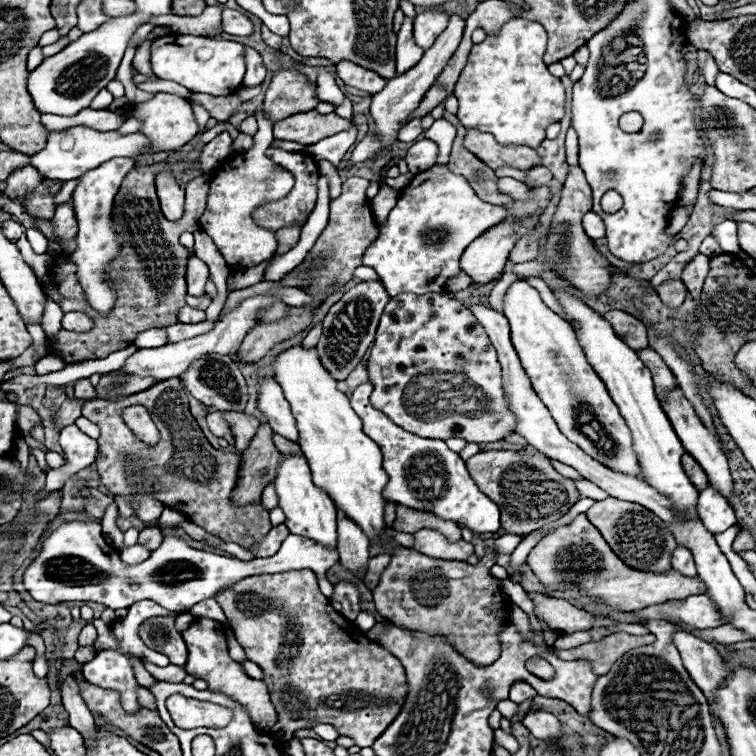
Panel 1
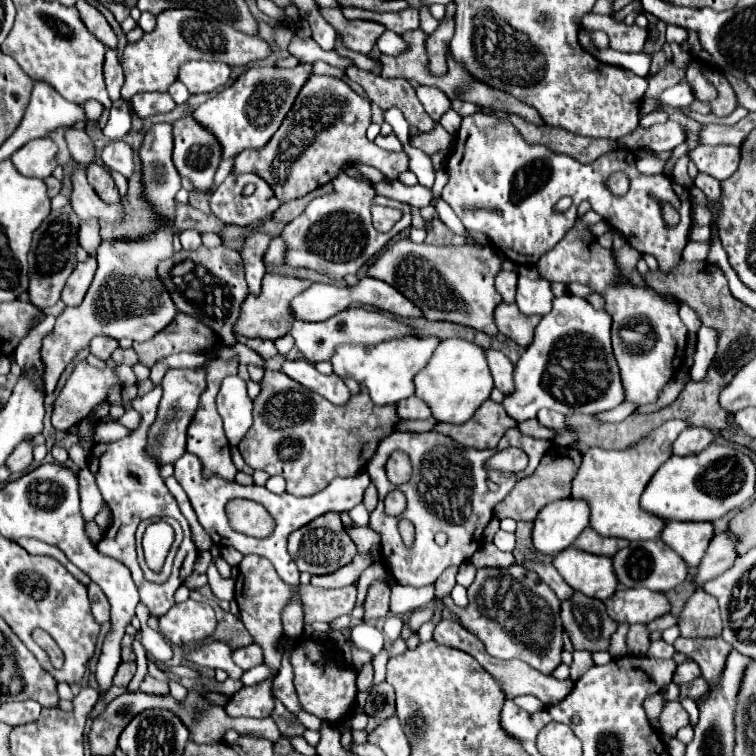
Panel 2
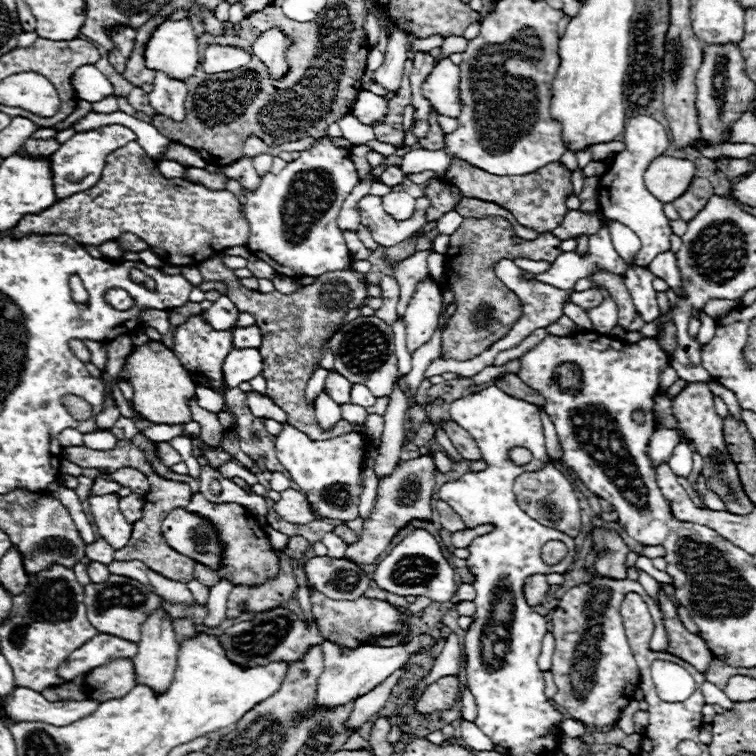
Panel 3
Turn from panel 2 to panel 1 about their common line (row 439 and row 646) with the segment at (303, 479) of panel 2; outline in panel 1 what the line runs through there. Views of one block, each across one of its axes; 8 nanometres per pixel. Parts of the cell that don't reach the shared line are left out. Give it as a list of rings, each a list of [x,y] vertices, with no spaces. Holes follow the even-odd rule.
[[[290,570],[276,574],[248,576],[216,596],[230,628],[244,646],[248,660],[264,670],[264,682],[270,690],[270,700],[278,712],[278,722],[272,726],[272,736],[288,742],[296,730],[312,728],[314,724],[332,724],[340,736],[348,736],[356,746],[366,748],[394,722],[400,714],[408,678],[400,660],[384,646],[368,640],[360,628],[336,612],[328,598],[320,592],[312,570]]]

